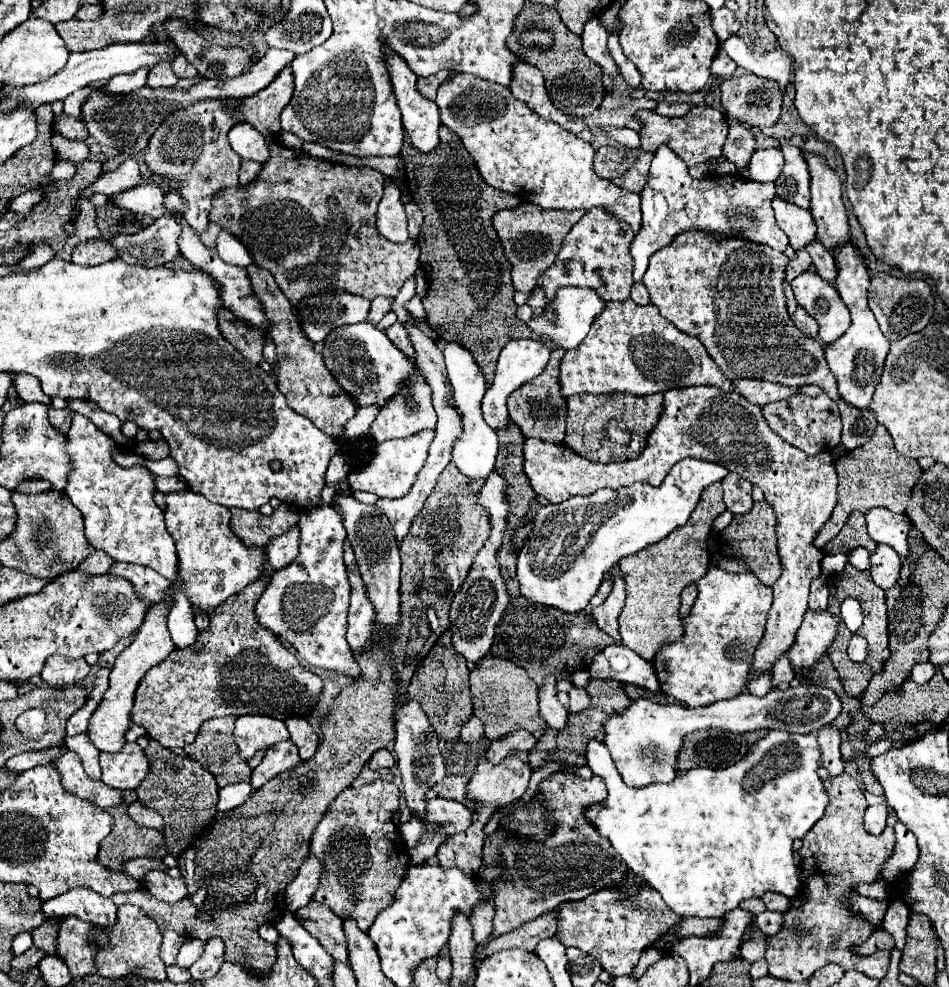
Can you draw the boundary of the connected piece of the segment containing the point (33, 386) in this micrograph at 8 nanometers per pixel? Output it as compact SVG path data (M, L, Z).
M16 374L14 376L14 386L18 390L18 396L24 402L40 402L40 404L50 406L50 398L42 392L38 378L34 378L30 374Z

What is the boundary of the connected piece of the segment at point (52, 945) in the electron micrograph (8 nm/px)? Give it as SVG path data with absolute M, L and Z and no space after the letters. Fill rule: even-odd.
M48 918L42 922L42 926L38 926L36 930L32 930L34 936L34 946L42 948L46 954L56 954L56 938L58 938L58 920Z

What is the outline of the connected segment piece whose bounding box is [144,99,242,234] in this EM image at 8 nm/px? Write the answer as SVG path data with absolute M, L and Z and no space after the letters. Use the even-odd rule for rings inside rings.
M207 99L170 114L148 142L144 154L146 166L152 174L176 184L176 190L186 200L184 218L198 234L208 228L212 196L226 186L238 184L238 170L242 160L234 154L228 142L228 130L240 122L242 120L234 118L226 110L226 100Z

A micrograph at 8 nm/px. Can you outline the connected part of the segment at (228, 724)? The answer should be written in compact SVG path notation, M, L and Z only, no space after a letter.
M212 718L208 722L202 722L196 740L184 748L190 758L194 758L196 762L200 762L204 768L210 770L210 774L216 778L220 788L236 782L250 782L250 774L252 774L248 760L240 756L240 752L236 750L236 742L232 740L234 720L236 718Z

